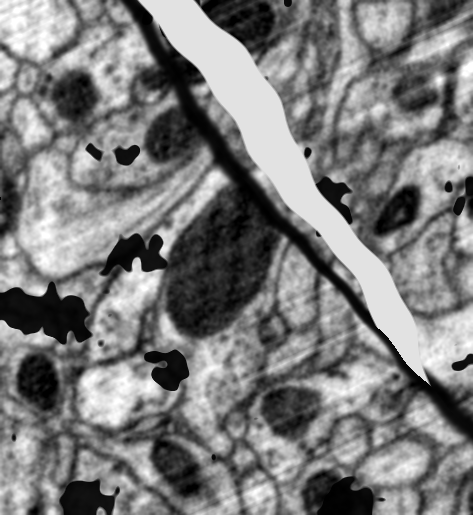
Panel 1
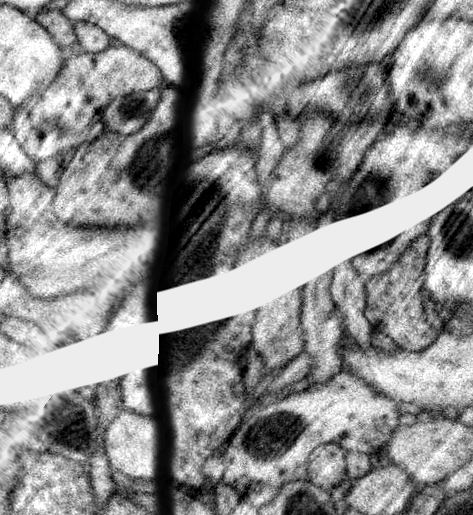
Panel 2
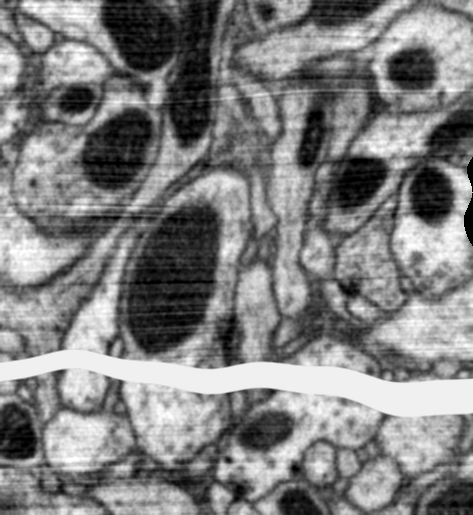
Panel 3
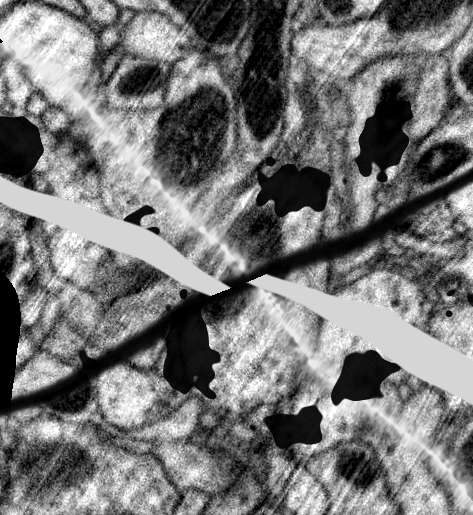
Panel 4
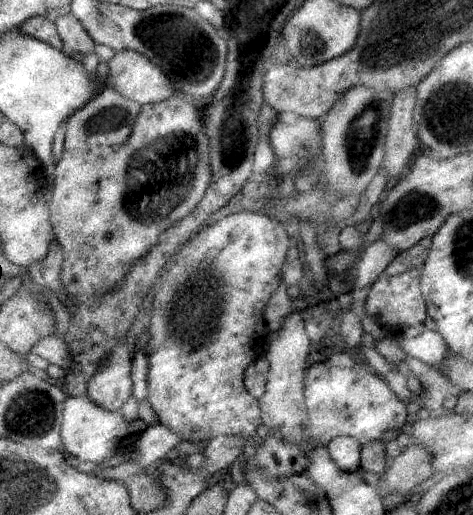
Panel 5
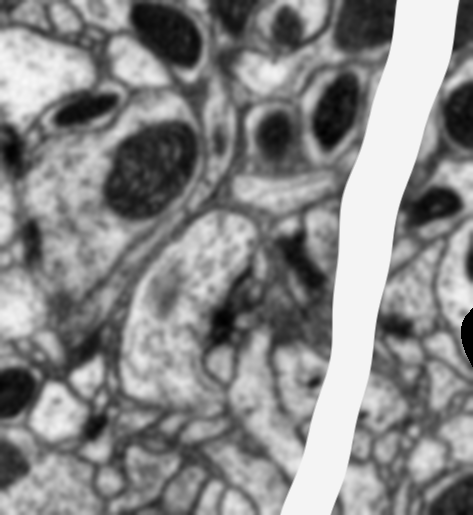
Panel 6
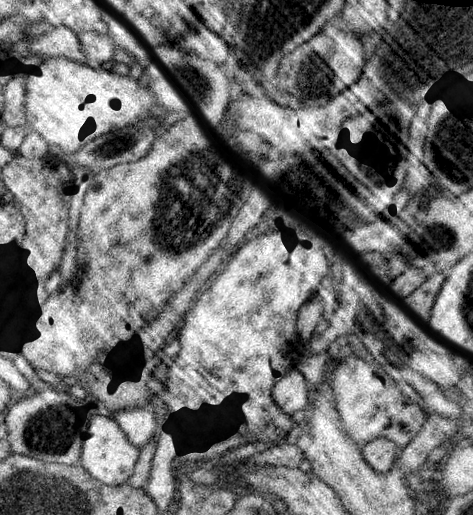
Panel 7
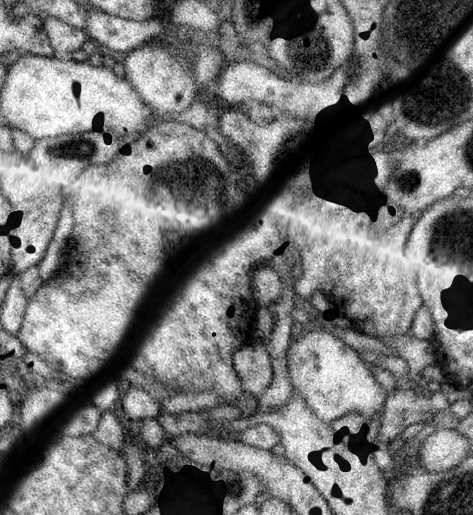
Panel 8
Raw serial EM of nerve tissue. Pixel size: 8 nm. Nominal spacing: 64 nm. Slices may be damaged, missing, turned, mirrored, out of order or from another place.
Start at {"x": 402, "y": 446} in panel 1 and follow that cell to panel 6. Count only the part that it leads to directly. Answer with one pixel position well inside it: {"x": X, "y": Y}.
{"x": 428, "y": 458}

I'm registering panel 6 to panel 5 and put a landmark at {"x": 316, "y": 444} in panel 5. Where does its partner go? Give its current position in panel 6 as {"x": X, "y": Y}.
{"x": 284, "y": 430}

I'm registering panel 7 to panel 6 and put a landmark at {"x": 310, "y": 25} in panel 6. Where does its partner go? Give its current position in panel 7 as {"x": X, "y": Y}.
{"x": 343, "y": 76}

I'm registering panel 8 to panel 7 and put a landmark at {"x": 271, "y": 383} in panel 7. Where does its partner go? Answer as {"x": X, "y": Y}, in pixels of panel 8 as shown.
{"x": 230, "y": 351}

